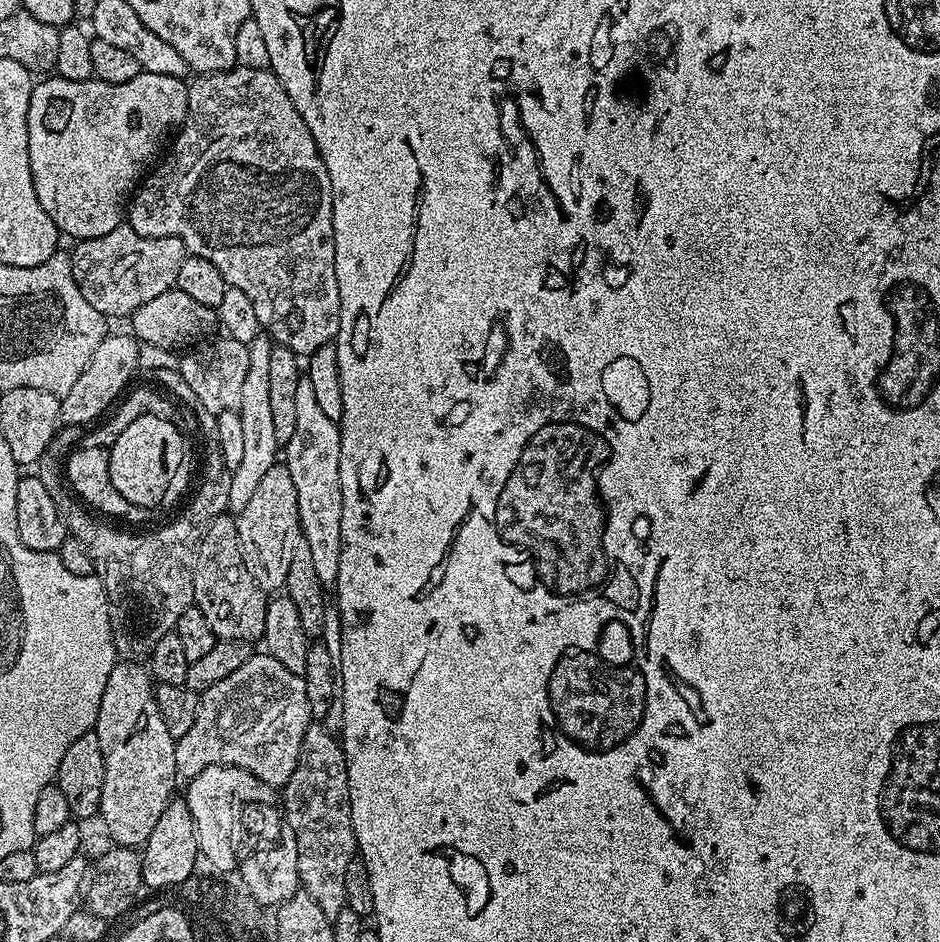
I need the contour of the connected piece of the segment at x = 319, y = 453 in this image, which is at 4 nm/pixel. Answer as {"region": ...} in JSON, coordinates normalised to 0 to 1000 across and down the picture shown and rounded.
{"region":[[[320,401],[315,416],[315,455],[313,465],[300,476],[300,492],[309,499],[313,520],[317,520],[317,550],[321,576],[330,580],[338,618],[347,626],[356,625],[360,597],[364,592],[364,512],[360,503],[362,489],[362,451],[347,444],[338,432],[334,414],[327,401]]]}

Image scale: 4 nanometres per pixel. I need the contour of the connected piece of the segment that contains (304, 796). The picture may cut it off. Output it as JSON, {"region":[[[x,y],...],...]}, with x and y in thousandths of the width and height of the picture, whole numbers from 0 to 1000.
{"region":[[[344,768],[329,769],[321,783],[321,796],[317,800],[317,813],[313,822],[302,831],[302,866],[305,878],[313,881],[313,890],[317,894],[317,928],[321,946],[330,949],[334,958],[343,964],[343,970],[353,978],[364,970],[368,963],[368,919],[380,908],[379,886],[374,880],[372,864],[372,839],[370,838],[370,814],[366,791],[356,780],[347,776]]]}

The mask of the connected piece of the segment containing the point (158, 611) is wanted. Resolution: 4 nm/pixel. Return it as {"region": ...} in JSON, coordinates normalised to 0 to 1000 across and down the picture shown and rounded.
{"region":[[[68,450],[61,454],[57,465],[53,465],[53,473],[45,478],[45,486],[37,494],[36,504],[45,512],[45,516],[49,516],[53,529],[57,529],[60,545],[71,568],[90,581],[101,603],[101,610],[106,613],[113,626],[124,697],[132,703],[149,703],[161,697],[164,686],[168,686],[170,678],[187,666],[187,626],[191,616],[191,592],[196,592],[196,571],[200,569],[200,573],[211,575],[213,569],[206,569],[206,558],[196,558],[186,551],[179,557],[170,558],[168,567],[162,567],[157,563],[131,565],[128,562],[131,559],[120,558],[99,547],[66,513],[72,484],[86,467],[86,451]]]}

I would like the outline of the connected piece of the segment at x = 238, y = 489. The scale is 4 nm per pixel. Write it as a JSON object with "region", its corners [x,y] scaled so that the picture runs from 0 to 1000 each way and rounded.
{"region":[[[278,355],[264,366],[266,393],[262,393],[262,406],[257,406],[257,423],[255,424],[254,438],[257,444],[260,459],[257,486],[253,495],[246,498],[244,540],[254,546],[262,541],[266,528],[272,523],[274,515],[287,495],[296,492],[296,481],[300,472],[296,465],[291,465],[291,447],[287,435],[287,376],[291,365],[284,356]]]}

